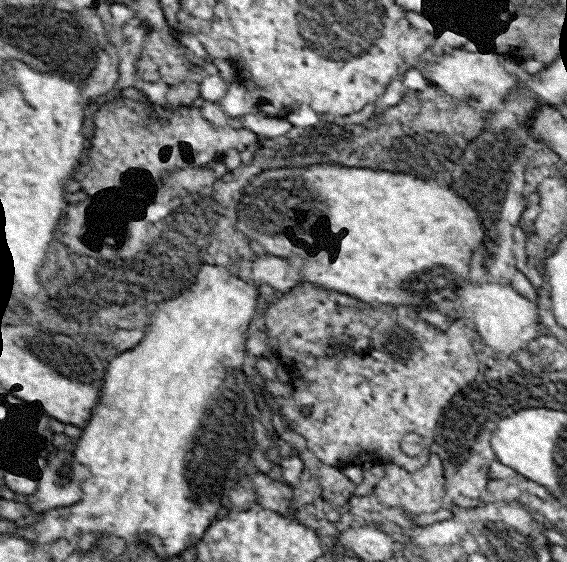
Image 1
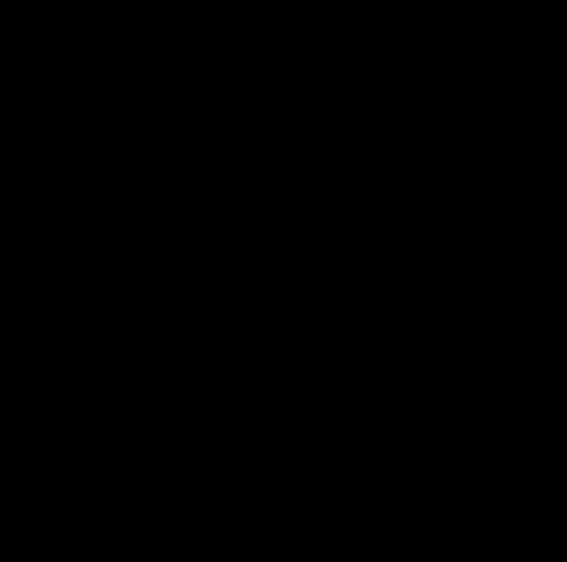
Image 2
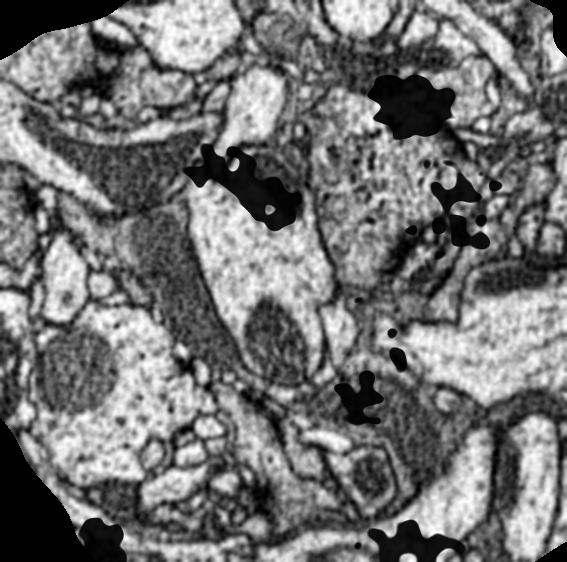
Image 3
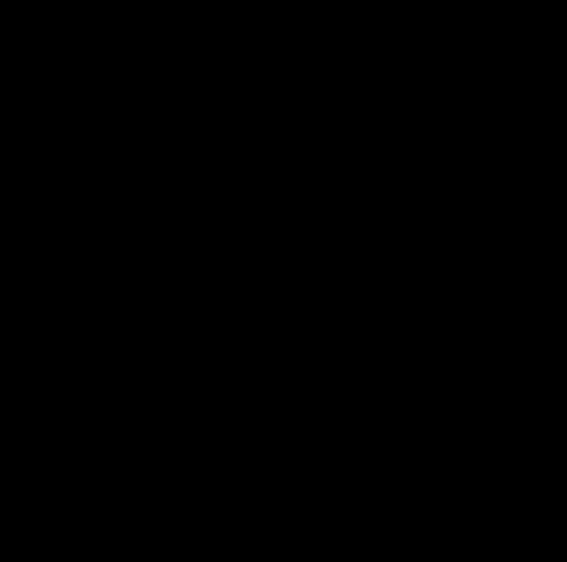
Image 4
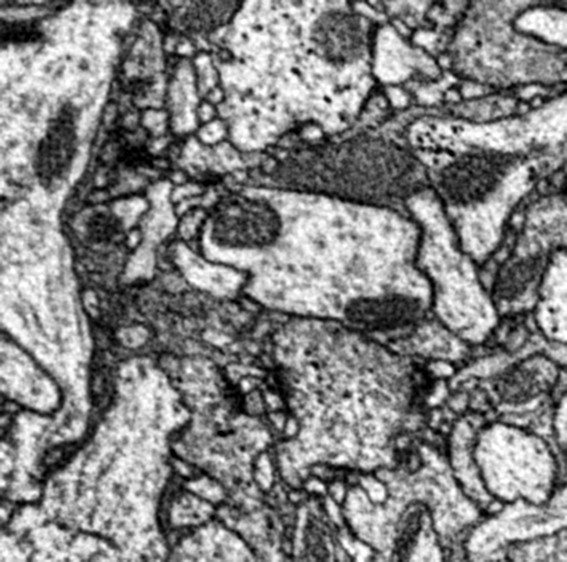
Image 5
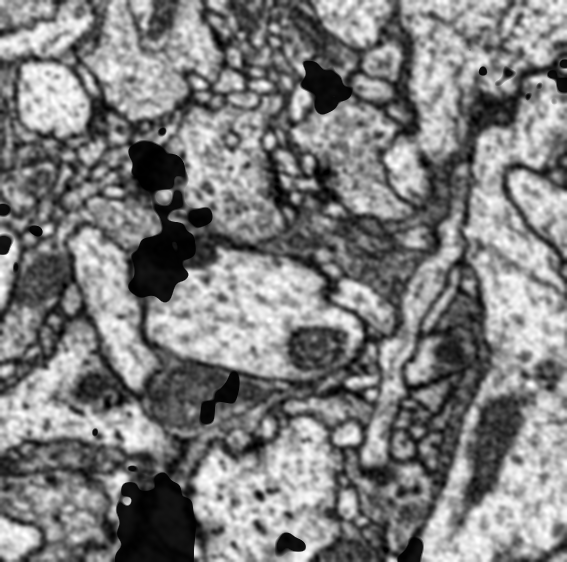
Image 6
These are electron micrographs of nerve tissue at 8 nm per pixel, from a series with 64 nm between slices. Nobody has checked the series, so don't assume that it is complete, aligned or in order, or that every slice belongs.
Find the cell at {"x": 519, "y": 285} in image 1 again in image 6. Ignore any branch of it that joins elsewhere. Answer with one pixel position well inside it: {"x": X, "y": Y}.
{"x": 70, "y": 302}

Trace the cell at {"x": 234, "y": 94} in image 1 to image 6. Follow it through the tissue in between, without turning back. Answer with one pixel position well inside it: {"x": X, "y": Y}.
{"x": 351, "y": 434}

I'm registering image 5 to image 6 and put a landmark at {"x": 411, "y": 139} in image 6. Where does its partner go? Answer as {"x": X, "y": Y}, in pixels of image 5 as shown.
{"x": 149, "y": 434}

